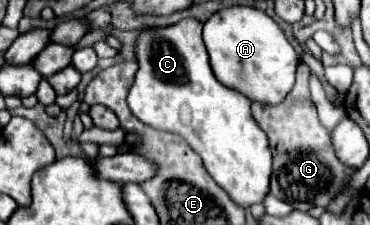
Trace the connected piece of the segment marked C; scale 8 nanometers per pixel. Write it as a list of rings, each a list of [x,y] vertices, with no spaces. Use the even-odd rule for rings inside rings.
[[[183,19],[171,27],[141,31],[137,41],[137,61],[139,71],[127,97],[133,115],[155,129],[181,135],[201,155],[207,173],[219,187],[223,187],[225,193],[229,193],[233,203],[237,203],[243,209],[263,203],[263,199],[269,195],[269,179],[271,179],[269,139],[259,129],[259,125],[253,123],[249,99],[217,83],[209,67],[207,49],[201,37],[201,23],[197,19]]]

